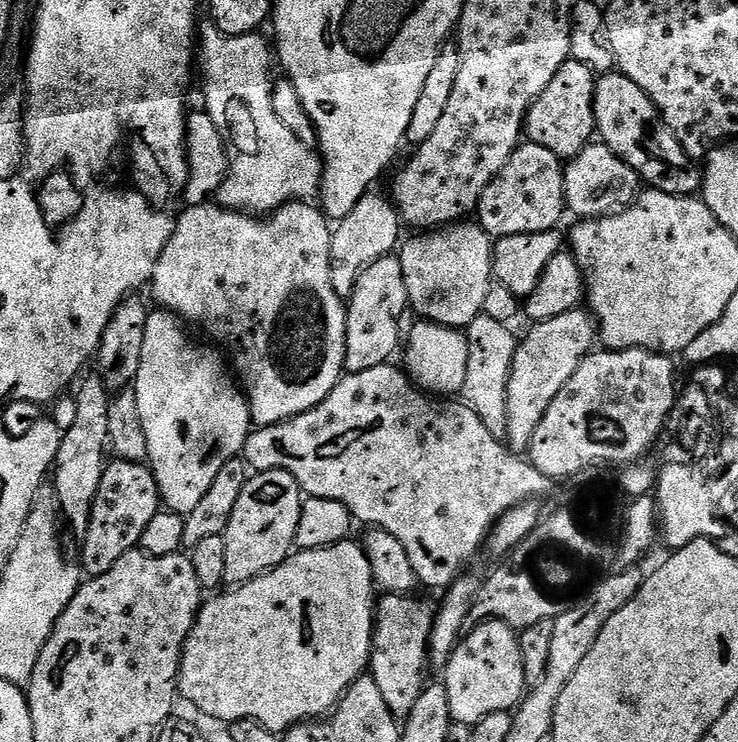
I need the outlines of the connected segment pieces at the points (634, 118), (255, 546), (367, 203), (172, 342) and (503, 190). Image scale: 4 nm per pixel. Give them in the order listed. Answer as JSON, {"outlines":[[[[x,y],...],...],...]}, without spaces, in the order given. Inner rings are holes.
{"outlines":[[[[611,71],[597,79],[594,90],[594,118],[599,139],[610,151],[618,154],[622,162],[629,164],[649,189],[665,192],[671,196],[696,196],[702,188],[701,169],[691,156],[684,153],[684,147],[678,142],[676,135],[661,121],[660,113],[650,102],[648,95],[637,84],[621,76],[619,71]]],[[[270,470],[249,475],[223,535],[226,542],[225,585],[250,582],[292,555],[300,525],[301,503],[298,482],[288,472]]],[[[377,190],[365,192],[364,197],[354,206],[354,210],[343,213],[339,217],[340,225],[332,228],[332,241],[330,242],[330,286],[334,288],[341,298],[351,296],[356,280],[378,258],[393,255],[401,243],[400,228],[402,221],[387,195],[384,196]]],[[[167,310],[149,311],[134,389],[142,430],[146,434],[147,463],[156,479],[159,499],[167,511],[187,514],[194,511],[202,498],[206,498],[206,490],[214,486],[218,470],[222,470],[226,462],[237,459],[243,453],[244,443],[254,425],[248,409],[248,397],[234,383],[225,357],[215,347],[203,348],[202,345],[195,344],[184,333],[183,327],[185,325]]],[[[521,143],[512,151],[506,166],[502,166],[490,186],[482,190],[475,215],[480,216],[479,226],[492,238],[553,231],[557,227],[556,223],[566,216],[561,157],[550,154],[550,150],[537,144]]]]}

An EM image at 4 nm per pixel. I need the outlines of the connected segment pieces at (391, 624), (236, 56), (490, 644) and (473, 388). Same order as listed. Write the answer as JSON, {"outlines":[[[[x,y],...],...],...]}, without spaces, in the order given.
{"outlines":[[[[381,595],[376,602],[376,626],[372,630],[372,658],[370,661],[370,674],[374,682],[378,682],[378,691],[382,693],[386,706],[390,706],[393,716],[407,717],[414,710],[414,702],[418,702],[424,693],[430,677],[430,661],[428,659],[428,643],[432,633],[433,609],[428,609],[415,595],[389,596]]],[[[201,23],[198,28],[198,68],[204,71],[204,104],[209,118],[214,122],[214,126],[218,126],[218,130],[222,134],[224,144],[228,147],[228,177],[222,182],[222,186],[217,190],[214,200],[221,208],[227,208],[237,214],[271,214],[277,208],[281,208],[283,204],[290,204],[299,201],[301,198],[312,198],[320,191],[320,178],[322,175],[322,161],[319,155],[314,154],[313,149],[302,146],[302,142],[298,142],[298,138],[294,138],[294,134],[290,134],[290,130],[286,130],[286,126],[282,126],[282,122],[278,122],[278,118],[274,118],[274,102],[272,101],[272,85],[274,83],[274,75],[272,76],[272,64],[274,68],[274,52],[268,44],[263,40],[263,35],[253,34],[250,36],[223,36],[217,30],[215,23]]],[[[493,619],[477,625],[456,645],[442,676],[455,723],[471,726],[482,722],[486,714],[512,712],[526,695],[522,650],[516,629]]],[[[483,314],[466,327],[468,361],[462,400],[470,410],[474,410],[474,414],[478,414],[478,418],[482,418],[486,430],[501,442],[508,438],[508,383],[518,343],[518,336],[512,330],[509,325],[494,322],[494,318]]]]}

